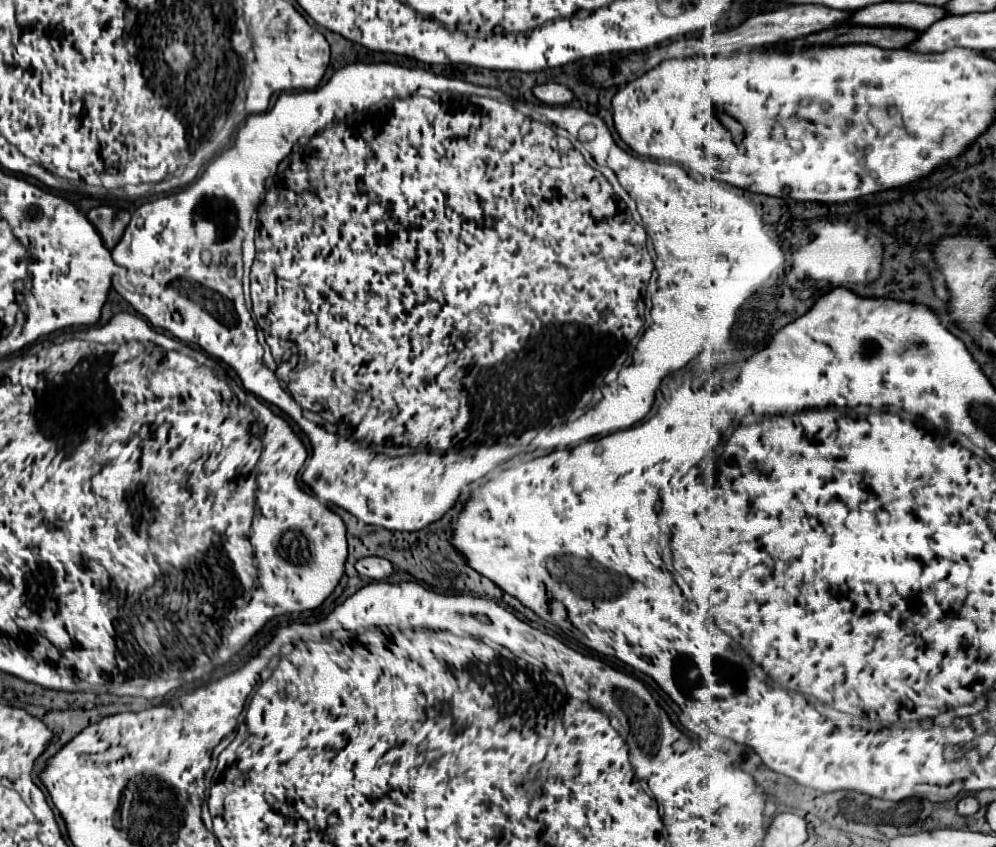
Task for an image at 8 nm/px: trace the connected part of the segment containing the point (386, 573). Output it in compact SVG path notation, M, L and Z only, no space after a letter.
M364 557L364 559L356 561L356 571L362 577L374 579L374 581L382 581L382 579L388 579L392 575L394 567L392 567L392 563L388 559L382 559L382 557Z

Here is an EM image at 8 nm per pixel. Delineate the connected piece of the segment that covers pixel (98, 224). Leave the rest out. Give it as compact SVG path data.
M108 205L92 209L86 217L96 227L96 231L102 237L102 243L104 243L106 249L114 249L114 245L120 241L126 225L130 221L130 213L118 211L118 209L108 207Z

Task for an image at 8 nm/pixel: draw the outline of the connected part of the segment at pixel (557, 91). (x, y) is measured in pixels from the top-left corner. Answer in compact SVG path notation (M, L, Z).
M558 83L538 85L534 87L534 95L546 105L566 105L574 99L574 93L566 85L558 85Z

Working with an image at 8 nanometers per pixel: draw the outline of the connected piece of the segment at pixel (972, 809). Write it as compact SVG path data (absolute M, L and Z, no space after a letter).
M962 797L960 801L958 801L958 813L962 815L962 817L970 817L970 815L974 815L974 813L978 813L978 809L980 809L980 803L976 801L976 797Z

